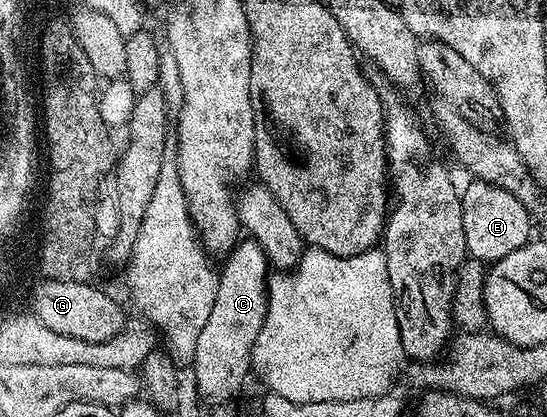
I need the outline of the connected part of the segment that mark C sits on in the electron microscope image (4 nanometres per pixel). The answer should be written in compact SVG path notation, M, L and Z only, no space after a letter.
M254 240L237 241L223 259L224 271L219 271L218 292L214 296L214 309L196 341L196 355L192 364L202 370L201 385L212 393L212 400L223 400L220 392L236 390L248 378L253 369L252 349L268 311L268 279L270 263L264 248Z

